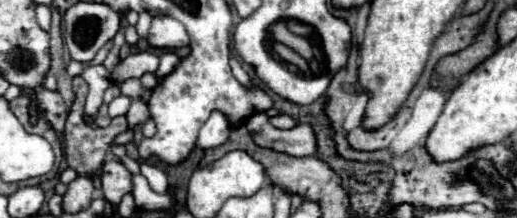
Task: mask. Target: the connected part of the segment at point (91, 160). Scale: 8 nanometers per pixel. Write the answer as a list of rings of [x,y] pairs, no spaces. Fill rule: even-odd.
[[[75,77],[75,103],[71,107],[71,113],[67,117],[65,131],[63,131],[63,135],[65,135],[65,159],[69,161],[69,167],[73,167],[81,175],[93,175],[95,169],[105,161],[113,139],[127,129],[127,119],[125,117],[115,117],[109,127],[89,127],[83,121],[83,105],[85,105],[87,91],[89,91],[89,87],[87,87],[85,79]]]

